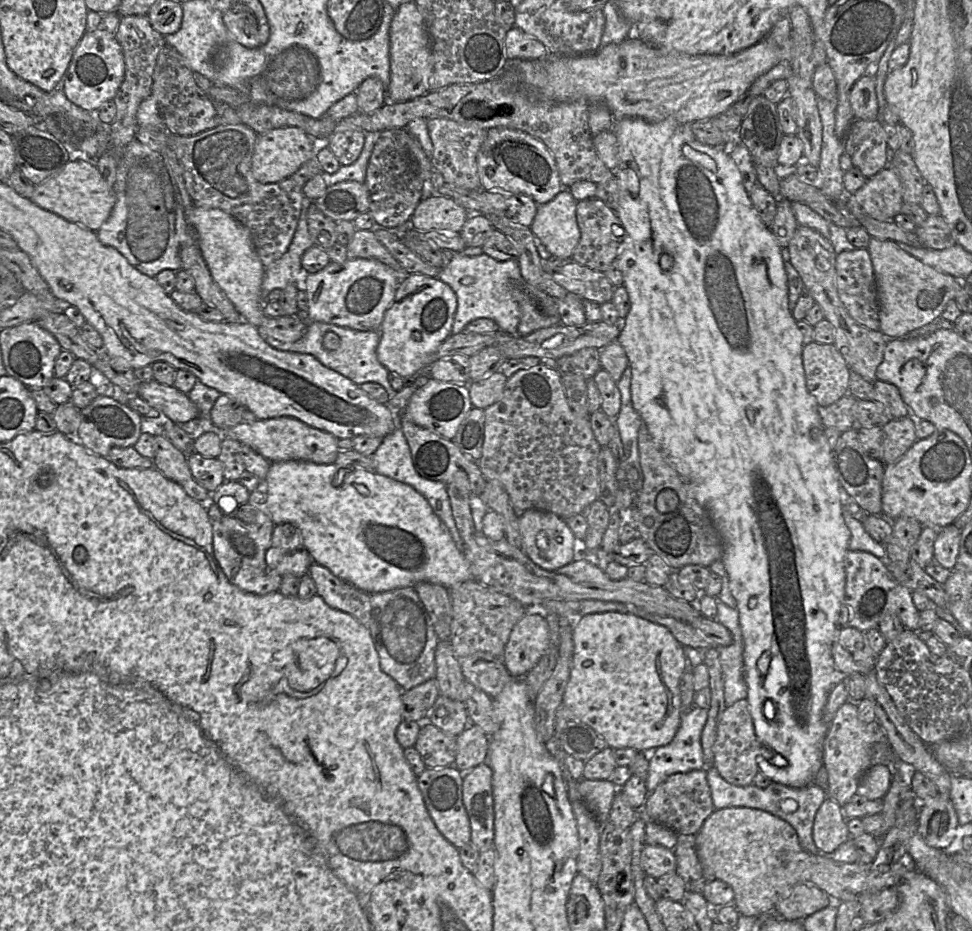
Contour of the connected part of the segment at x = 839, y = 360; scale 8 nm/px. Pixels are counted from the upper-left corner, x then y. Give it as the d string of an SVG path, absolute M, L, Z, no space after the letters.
M814 341L804 345L802 361L807 389L816 398L822 409L827 408L849 393L851 371L834 344L819 344Z

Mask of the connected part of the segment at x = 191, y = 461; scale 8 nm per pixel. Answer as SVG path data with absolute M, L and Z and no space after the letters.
M192 451L187 454L187 464L196 482L210 493L225 481L223 465L217 458L204 457Z

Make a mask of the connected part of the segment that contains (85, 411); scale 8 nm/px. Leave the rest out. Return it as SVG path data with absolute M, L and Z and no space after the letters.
M98 395L87 407L81 409L81 422L75 439L92 453L106 457L112 448L132 447L141 435L142 417L111 397Z

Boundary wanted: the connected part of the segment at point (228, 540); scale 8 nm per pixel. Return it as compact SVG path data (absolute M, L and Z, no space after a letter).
M206 503L212 526L213 553L227 580L236 588L253 595L277 593L281 577L266 563L266 551L271 546L274 523L265 505L239 506L231 514L223 514L214 504Z

